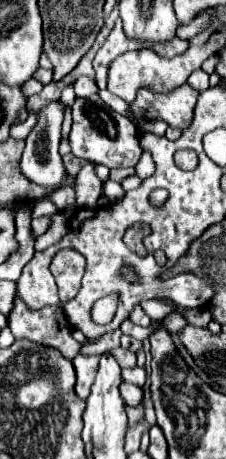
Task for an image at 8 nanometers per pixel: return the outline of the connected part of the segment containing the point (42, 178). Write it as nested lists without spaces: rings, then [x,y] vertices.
[[[53,100],[49,104],[45,104],[37,112],[37,124],[33,126],[33,130],[25,138],[25,150],[23,150],[23,156],[21,156],[21,172],[33,184],[49,190],[45,196],[35,200],[35,208],[33,208],[35,218],[39,214],[55,214],[57,212],[57,208],[55,208],[55,204],[51,202],[49,196],[53,194],[53,190],[59,190],[63,186],[63,180],[67,178],[67,168],[65,168],[61,154],[59,154],[59,134],[61,134],[63,116],[65,116],[65,104],[61,100]]]

